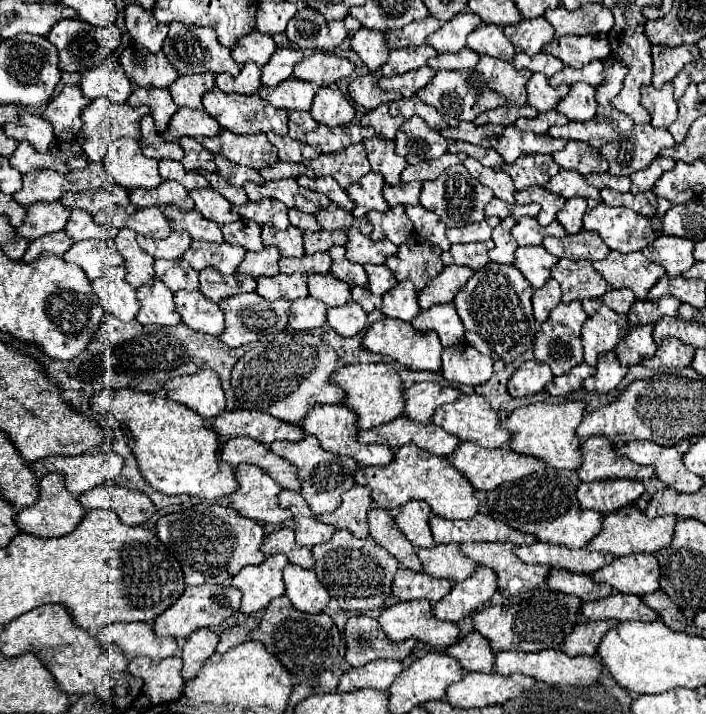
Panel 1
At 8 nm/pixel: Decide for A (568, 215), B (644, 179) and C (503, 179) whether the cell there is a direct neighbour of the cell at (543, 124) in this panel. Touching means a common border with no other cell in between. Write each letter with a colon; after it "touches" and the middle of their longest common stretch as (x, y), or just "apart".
A: apart
B: apart
C: apart

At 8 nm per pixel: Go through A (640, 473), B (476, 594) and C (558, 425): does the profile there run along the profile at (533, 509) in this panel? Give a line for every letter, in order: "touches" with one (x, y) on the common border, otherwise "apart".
A: touches (579, 476)
B: apart
C: touches (561, 468)

